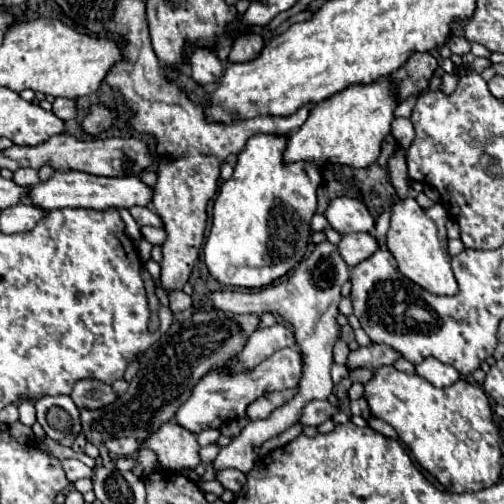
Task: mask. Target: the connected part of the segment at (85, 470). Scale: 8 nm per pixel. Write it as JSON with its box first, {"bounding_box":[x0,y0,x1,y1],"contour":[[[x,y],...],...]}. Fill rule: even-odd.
{"bounding_box":[62,459,94,483],"contour":[[[64,459],[62,467],[64,467],[64,471],[66,471],[66,475],[68,475],[68,479],[72,483],[76,479],[80,479],[80,477],[92,477],[94,475],[94,471],[88,465],[84,465],[82,461],[78,461],[78,459]]]}

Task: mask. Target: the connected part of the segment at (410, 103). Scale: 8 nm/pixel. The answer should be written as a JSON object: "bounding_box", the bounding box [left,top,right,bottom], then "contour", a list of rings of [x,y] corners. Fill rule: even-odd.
{"bounding_box":[394,97,417,118],"contour":[[[408,97],[403,102],[399,103],[394,111],[394,116],[409,118],[412,113],[412,109],[416,104],[417,97]]]}

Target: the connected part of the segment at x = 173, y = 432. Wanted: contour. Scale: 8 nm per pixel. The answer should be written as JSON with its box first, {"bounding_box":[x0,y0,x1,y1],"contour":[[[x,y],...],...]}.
{"bounding_box":[142,423,200,471],"contour":[[[164,423],[142,445],[156,451],[162,467],[168,471],[196,469],[200,465],[200,445],[196,443],[196,435],[180,429],[176,423]]]}

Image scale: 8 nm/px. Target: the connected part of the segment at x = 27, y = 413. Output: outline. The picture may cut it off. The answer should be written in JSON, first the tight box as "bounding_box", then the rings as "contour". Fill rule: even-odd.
{"bounding_box":[18,401,36,427],"contour":[[[20,401],[18,403],[18,411],[20,411],[20,421],[28,427],[32,427],[36,423],[36,409],[30,401]]]}

